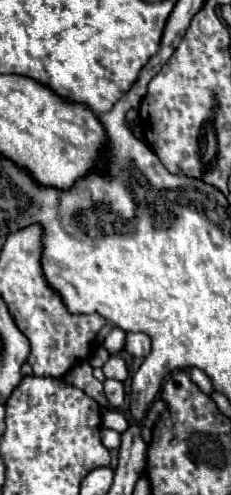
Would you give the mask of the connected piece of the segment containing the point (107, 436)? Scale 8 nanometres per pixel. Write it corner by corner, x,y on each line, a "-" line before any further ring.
102,428
102,444
108,448
108,450
114,450
120,446
120,434
116,430
108,430
108,428

